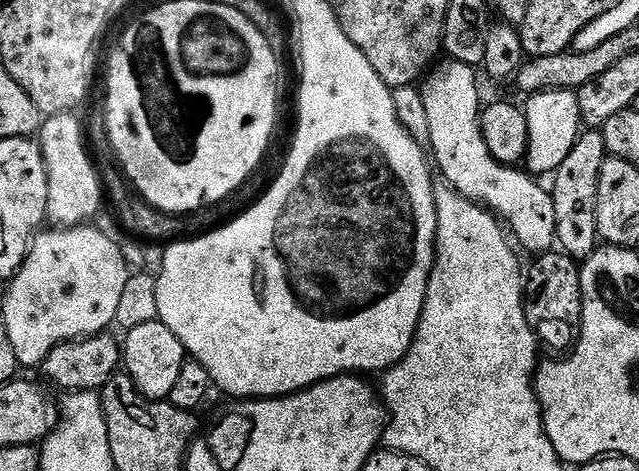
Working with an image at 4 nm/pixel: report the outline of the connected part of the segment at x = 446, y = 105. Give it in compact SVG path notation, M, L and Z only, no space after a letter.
M442 59L425 74L421 82L424 111L428 111L428 149L433 164L438 164L442 172L441 180L445 184L455 189L461 197L481 203L495 217L505 222L519 246L522 244L533 255L541 255L556 241L553 196L547 190L545 193L529 172L501 165L488 151L488 143L484 143L480 124L480 110L484 100L478 94L478 77L474 73L477 72L473 65Z

